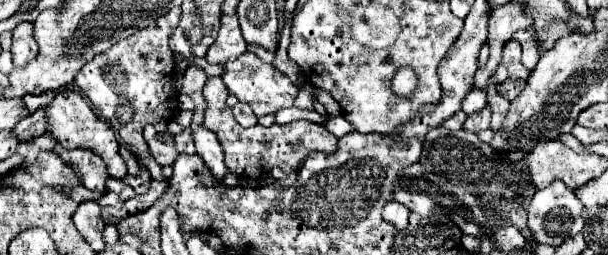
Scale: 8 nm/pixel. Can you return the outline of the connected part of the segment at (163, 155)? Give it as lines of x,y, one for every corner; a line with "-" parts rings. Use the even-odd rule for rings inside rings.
156,123
156,125
146,125
144,127
144,139
150,147
152,157
164,167
164,165
174,165
174,159
178,157
174,137
168,131
166,123

